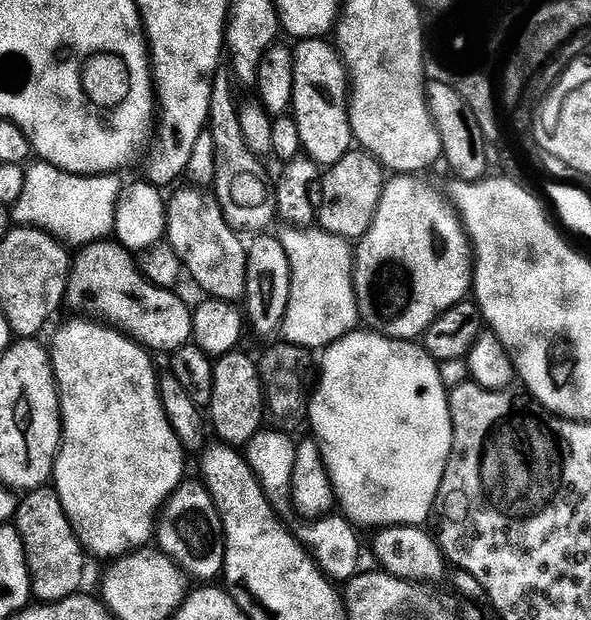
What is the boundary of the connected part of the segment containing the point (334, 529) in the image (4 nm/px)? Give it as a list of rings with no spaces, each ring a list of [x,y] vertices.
[[[263,427],[245,445],[244,456],[266,490],[266,498],[272,503],[274,512],[293,528],[295,537],[310,550],[311,557],[318,562],[323,573],[335,583],[345,583],[358,576],[358,560],[362,557],[362,545],[358,542],[359,530],[345,516],[325,515],[317,519],[300,519],[298,510],[294,508],[292,467],[296,464],[295,438],[288,433],[279,433],[273,427]]]

